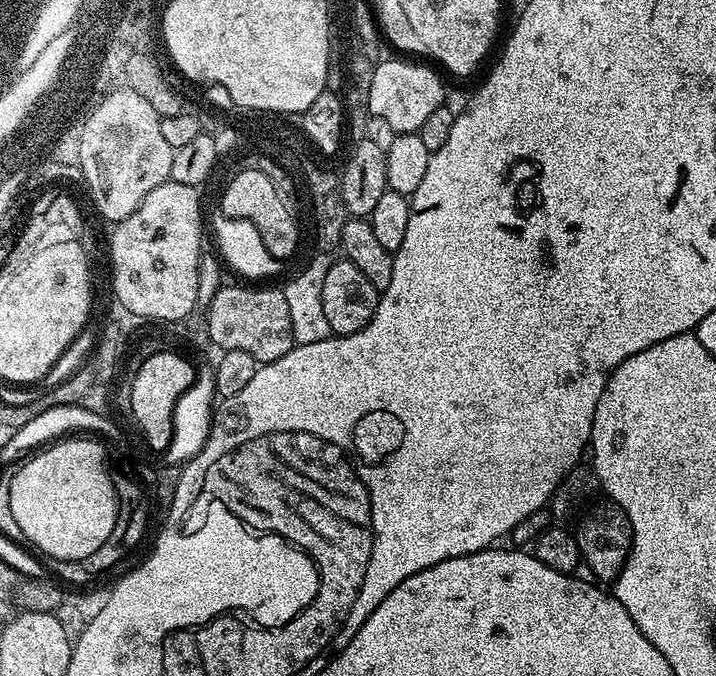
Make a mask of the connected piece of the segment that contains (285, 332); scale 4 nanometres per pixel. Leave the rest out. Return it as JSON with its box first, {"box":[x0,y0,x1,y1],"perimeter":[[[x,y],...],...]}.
{"box":[206,284,296,365],"perimeter":[[[232,284],[222,286],[218,294],[214,294],[214,302],[206,310],[206,336],[217,344],[217,349],[246,350],[257,365],[269,364],[282,354],[286,354],[296,344],[294,330],[290,326],[290,306],[286,306],[286,298],[279,287],[260,288],[264,286],[248,286],[239,288]]]}

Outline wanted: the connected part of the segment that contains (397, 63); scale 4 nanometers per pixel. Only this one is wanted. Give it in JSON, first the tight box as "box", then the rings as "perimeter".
{"box":[369,58,445,133],"perimeter":[[[408,58],[396,59],[400,60],[384,60],[375,65],[370,85],[369,110],[381,125],[384,123],[386,127],[393,128],[393,133],[419,133],[422,122],[426,122],[426,118],[430,118],[430,114],[434,114],[434,110],[445,103],[441,73],[435,67],[432,69],[424,64],[411,64]]]}

